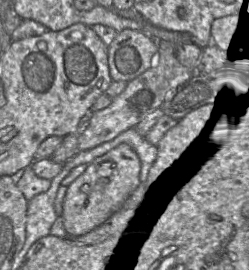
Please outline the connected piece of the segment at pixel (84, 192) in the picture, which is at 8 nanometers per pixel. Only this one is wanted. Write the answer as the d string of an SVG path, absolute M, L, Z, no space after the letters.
M122 143L95 158L67 188L62 220L69 237L84 235L103 224L130 196L142 187L141 162L135 150Z

